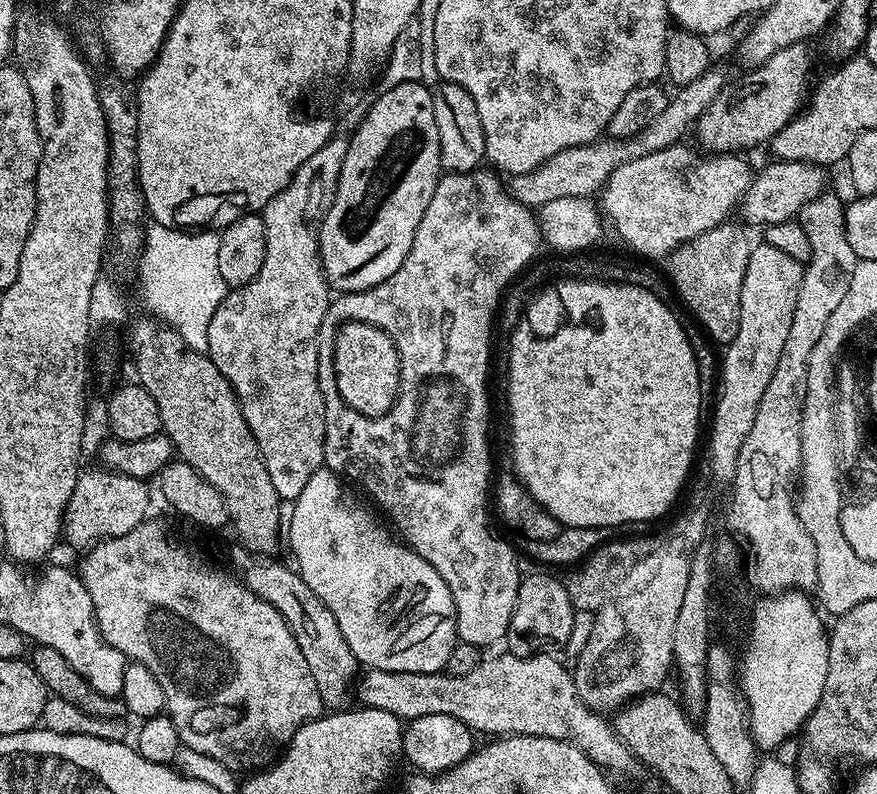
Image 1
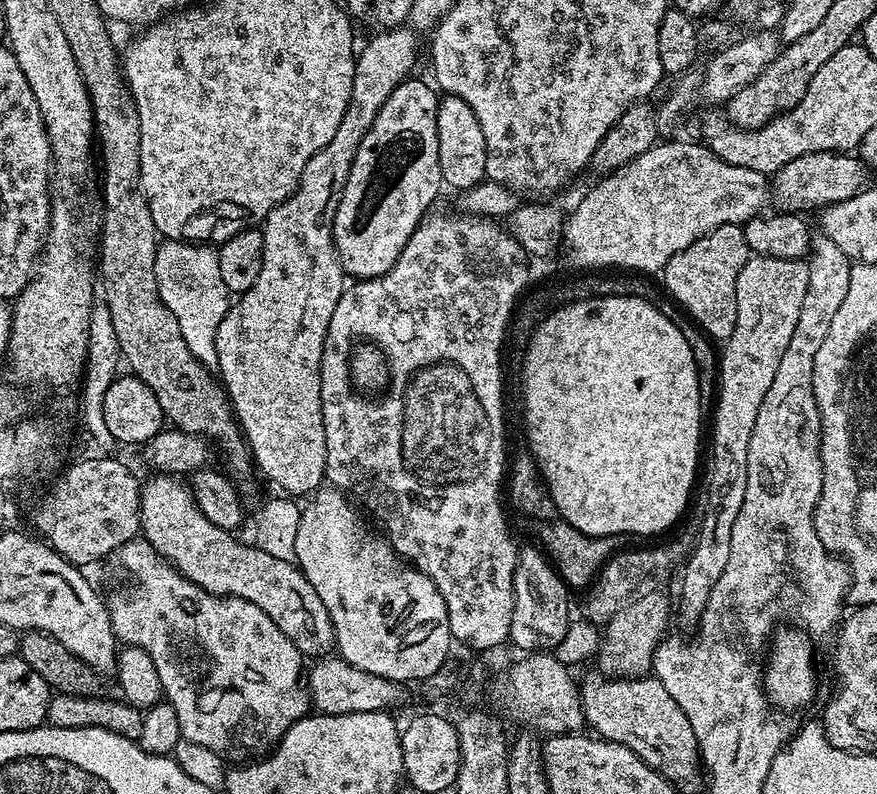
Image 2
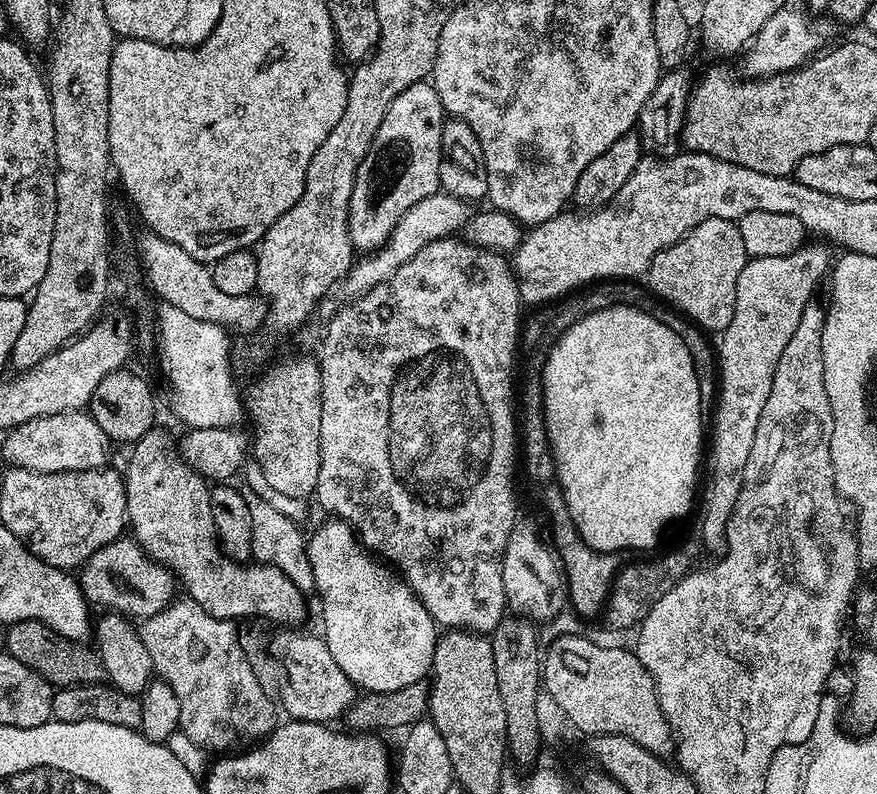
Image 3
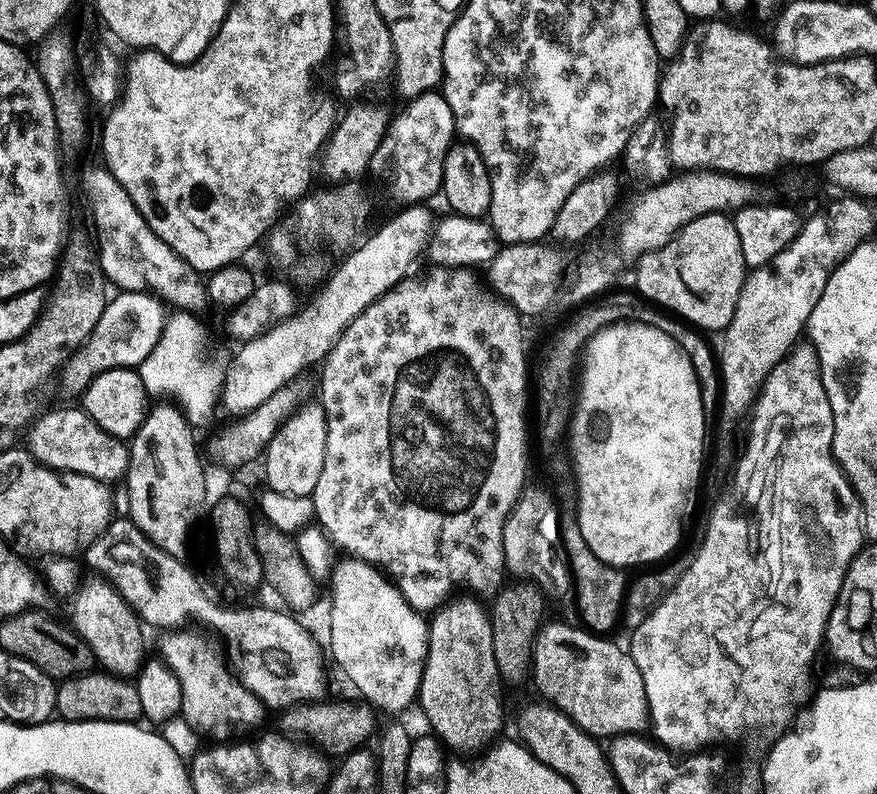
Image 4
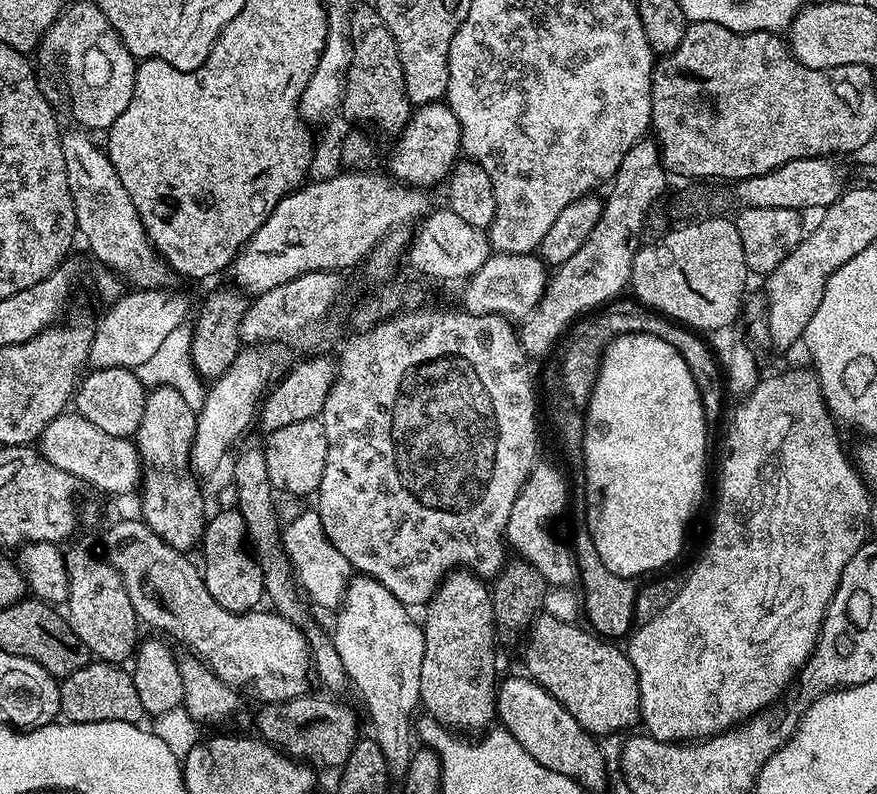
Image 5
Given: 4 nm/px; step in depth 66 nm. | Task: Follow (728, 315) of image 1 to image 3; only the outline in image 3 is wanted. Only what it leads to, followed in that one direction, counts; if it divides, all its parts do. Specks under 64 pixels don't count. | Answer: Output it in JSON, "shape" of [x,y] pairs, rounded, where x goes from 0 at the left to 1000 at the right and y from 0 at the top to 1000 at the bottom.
{"shape":[[[811,272],[743,326],[737,344],[738,361],[754,379],[774,389],[790,408],[808,419],[823,421],[832,411],[832,401],[837,401],[842,345],[846,345],[854,326],[843,281]]]}

